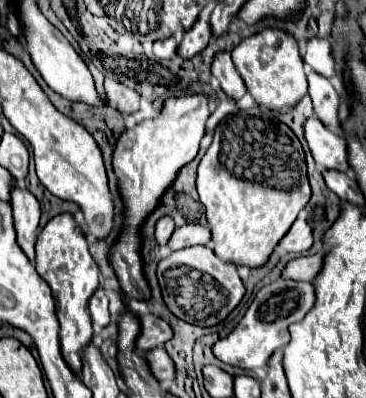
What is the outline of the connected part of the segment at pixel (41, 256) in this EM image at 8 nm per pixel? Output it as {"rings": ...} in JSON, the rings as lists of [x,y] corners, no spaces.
{"rings":[[[65,212],[49,220],[49,224],[41,230],[37,244],[35,244],[35,268],[41,274],[41,278],[51,286],[53,298],[57,304],[57,318],[61,324],[59,340],[61,340],[61,352],[69,366],[73,366],[75,374],[81,372],[81,350],[91,342],[93,330],[91,330],[91,316],[87,302],[93,296],[93,292],[99,286],[99,268],[93,262],[85,234],[73,214]]]}

